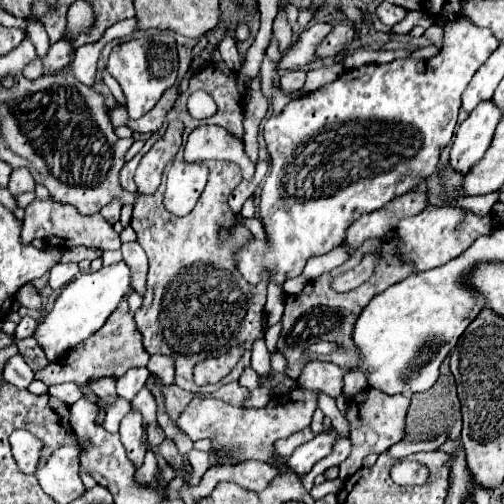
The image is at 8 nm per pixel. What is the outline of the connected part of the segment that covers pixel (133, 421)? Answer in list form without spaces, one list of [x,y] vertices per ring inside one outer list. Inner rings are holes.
[[[130,408],[130,412],[122,418],[120,436],[122,436],[122,444],[124,444],[130,460],[134,462],[136,468],[140,468],[146,448],[142,446],[142,414],[138,410]]]

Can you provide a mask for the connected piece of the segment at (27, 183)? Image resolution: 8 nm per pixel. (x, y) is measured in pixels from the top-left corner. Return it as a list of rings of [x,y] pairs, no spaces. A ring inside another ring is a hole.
[[[14,168],[12,174],[10,174],[8,190],[10,190],[12,194],[32,192],[32,190],[34,190],[34,178],[30,176],[30,172],[26,172],[26,168]]]

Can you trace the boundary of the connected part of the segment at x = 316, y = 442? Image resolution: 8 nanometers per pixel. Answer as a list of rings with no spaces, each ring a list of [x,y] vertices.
[[[336,430],[318,434],[314,440],[306,442],[306,444],[302,444],[300,448],[294,450],[294,454],[286,460],[288,468],[290,468],[294,474],[298,474],[298,476],[306,476],[320,458],[324,458],[324,456],[330,454],[332,444],[334,444],[334,440],[338,440],[338,438],[340,438],[340,436],[336,434]]]

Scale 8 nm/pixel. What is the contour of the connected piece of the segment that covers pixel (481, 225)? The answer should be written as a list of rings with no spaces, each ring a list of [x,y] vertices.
[[[428,206],[420,214],[400,220],[400,224],[396,226],[398,256],[406,264],[412,264],[416,272],[426,272],[460,256],[478,236],[490,235],[497,228],[496,224],[491,214],[478,217],[470,210],[456,206],[442,206],[442,208]]]

